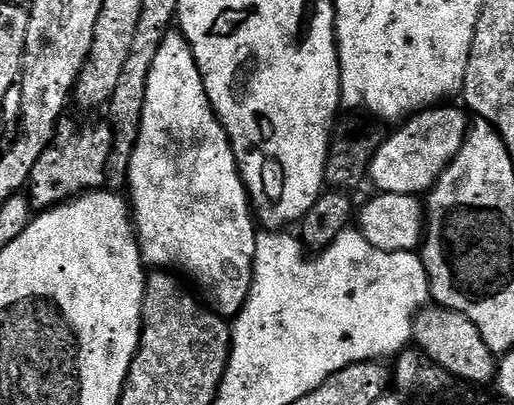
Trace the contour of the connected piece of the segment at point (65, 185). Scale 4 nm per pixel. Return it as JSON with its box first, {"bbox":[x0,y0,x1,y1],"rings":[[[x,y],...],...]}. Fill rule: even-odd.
{"bbox":[28,119,113,211],"rings":[[[63,119],[58,122],[58,132],[50,146],[32,167],[28,196],[34,211],[53,209],[54,206],[72,201],[83,193],[101,190],[107,184],[106,168],[112,154],[113,132],[109,124],[81,125],[78,121]]]}

